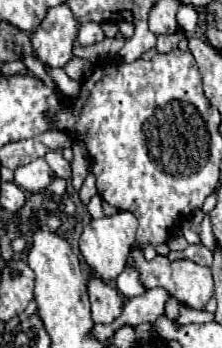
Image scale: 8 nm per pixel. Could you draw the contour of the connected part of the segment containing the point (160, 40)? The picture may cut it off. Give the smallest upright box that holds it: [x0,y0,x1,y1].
[157,33,185,53]

